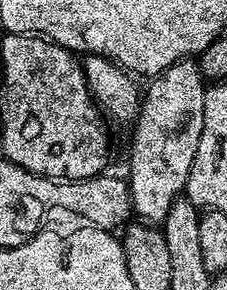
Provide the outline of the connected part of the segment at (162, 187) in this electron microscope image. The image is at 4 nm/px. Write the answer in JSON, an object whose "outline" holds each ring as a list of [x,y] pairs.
{"outline":[[[193,59],[177,61],[171,67],[158,72],[153,82],[143,89],[133,129],[133,143],[129,147],[129,177],[127,184],[131,198],[131,209],[137,213],[142,222],[163,223],[167,219],[167,211],[186,192],[186,185],[191,175],[195,160],[196,148],[203,132],[204,95],[207,80],[198,62]]]}

